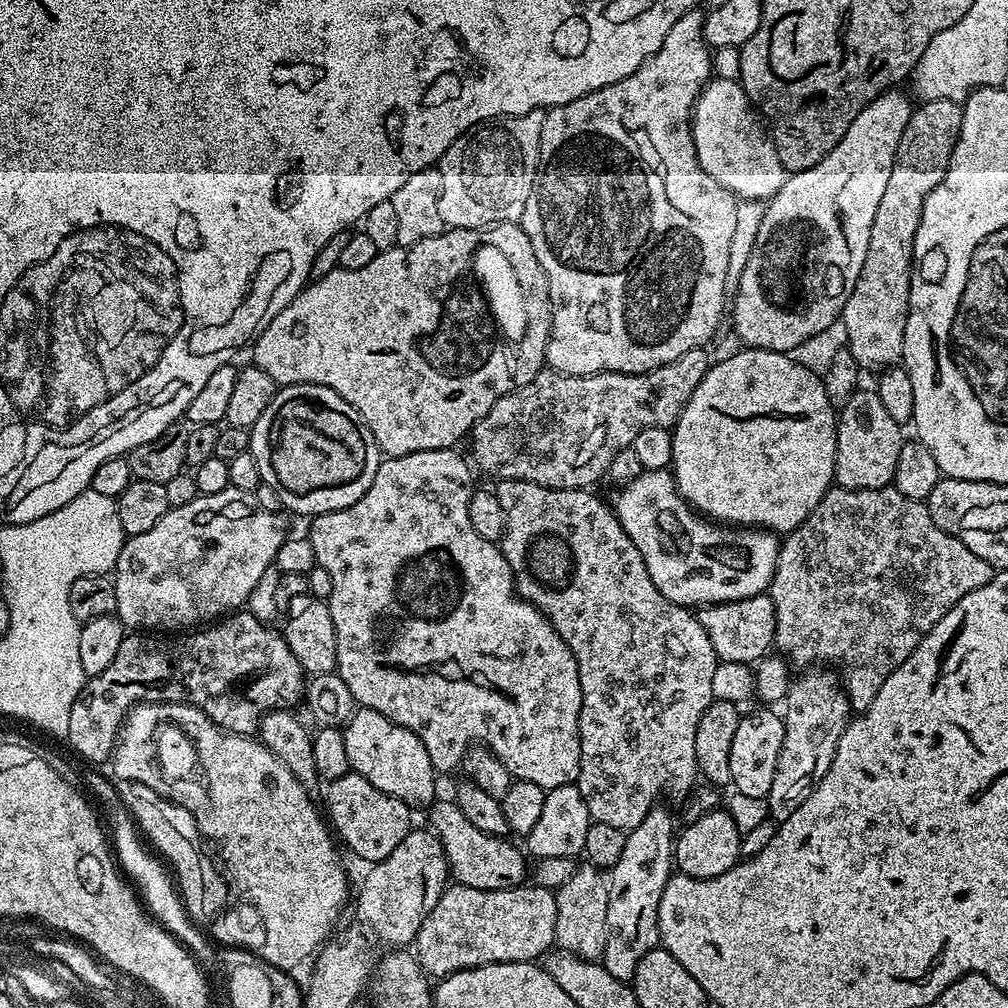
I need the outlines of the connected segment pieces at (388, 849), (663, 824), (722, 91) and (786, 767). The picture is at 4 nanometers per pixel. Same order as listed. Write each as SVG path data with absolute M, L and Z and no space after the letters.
M349 770L342 774L342 778L327 781L325 788L328 789L324 792L322 808L327 823L338 837L339 843L345 849L348 847L360 860L375 862L386 858L386 854L391 854L401 844L402 838L413 831L414 812L409 804L378 790L378 786L370 786L362 774Z
M657 806L650 810L650 814L646 818L642 818L642 822L638 822L638 826L627 829L626 846L622 846L622 858L618 858L618 862L610 869L610 875L607 877L609 890L609 905L606 911L606 944L602 963L606 970L610 970L610 974L614 974L614 978L630 982L634 978L634 970L638 970L638 962L642 962L642 958L650 951L657 948L660 944L660 931L658 930L658 902L662 898L662 890L666 890L666 882L674 874L674 828L672 832L672 816L663 806Z
M713 78L701 90L700 97L696 100L696 107L692 110L692 137L696 157L702 170L706 170L706 174L710 174L714 182L726 186L726 190L733 192L740 200L767 202L774 194L778 194L778 190L782 190L786 173L776 153L776 147L772 144L771 135L766 131L761 117L745 94L743 86L736 80Z
M828 666L801 671L788 687L788 697L782 702L782 750L778 754L778 766L774 766L774 782L770 782L766 797L768 815L773 821L790 818L790 814L806 802L808 795L816 789L816 783L826 774L826 770L830 770L838 742L850 723L853 711L848 703L848 693L842 687L841 677L831 671L835 672Z

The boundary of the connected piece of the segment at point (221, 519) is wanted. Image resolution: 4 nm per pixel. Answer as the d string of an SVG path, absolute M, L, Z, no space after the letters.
M231 486L218 494L197 495L186 506L169 508L146 534L125 539L114 569L115 615L128 630L180 634L243 609L258 586L258 578L275 565L278 546L286 539L282 517L280 512L262 510L262 506L256 504L255 495Z

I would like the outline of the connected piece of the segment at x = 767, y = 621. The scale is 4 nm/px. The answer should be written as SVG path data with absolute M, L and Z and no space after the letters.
M767 594L709 604L699 609L698 615L702 630L706 630L706 638L710 638L710 646L714 646L717 661L726 664L755 665L769 655L776 639L774 602Z

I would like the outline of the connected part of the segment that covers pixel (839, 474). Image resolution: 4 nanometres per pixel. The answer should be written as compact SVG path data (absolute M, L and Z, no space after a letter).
M857 390L838 410L835 483L850 490L887 488L895 478L899 451L906 441L902 426L890 418L875 390Z

